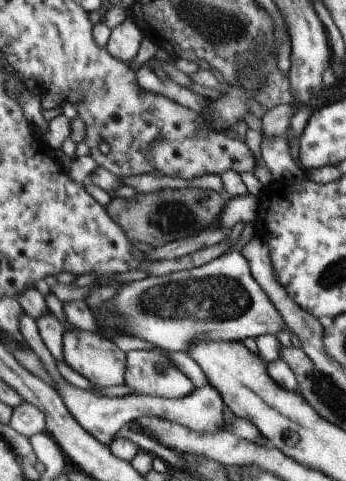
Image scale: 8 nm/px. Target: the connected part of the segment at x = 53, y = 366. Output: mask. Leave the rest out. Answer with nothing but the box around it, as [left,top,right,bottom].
[21,314,226,445]

